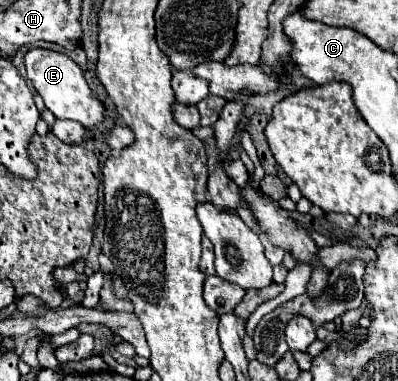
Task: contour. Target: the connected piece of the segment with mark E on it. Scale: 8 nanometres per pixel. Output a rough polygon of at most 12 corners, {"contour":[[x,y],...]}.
{"contour":[[31,48],[25,68],[55,118],[103,122],[83,70],[69,56]]}

